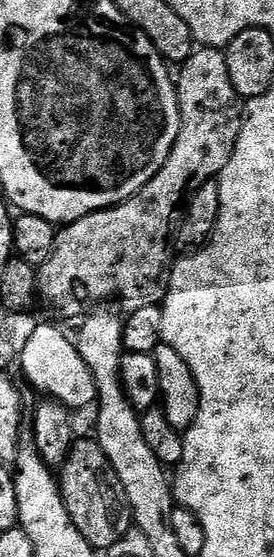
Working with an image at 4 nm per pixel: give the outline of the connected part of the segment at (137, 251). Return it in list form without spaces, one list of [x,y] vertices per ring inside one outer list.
[[[218,48],[195,49],[192,57],[181,63],[179,70],[182,71],[179,74],[177,71],[176,85],[182,127],[160,172],[156,172],[156,176],[152,176],[152,180],[148,180],[148,184],[144,184],[140,192],[120,205],[97,210],[80,220],[63,225],[58,230],[52,256],[37,271],[37,293],[41,297],[43,294],[54,305],[55,312],[66,318],[81,319],[84,312],[110,304],[113,298],[119,298],[130,310],[161,306],[170,287],[172,257],[170,258],[169,246],[172,246],[172,239],[176,234],[176,219],[183,213],[190,197],[204,183],[217,179],[236,148],[244,117],[244,100],[238,95],[236,88],[232,88],[225,53]]]

